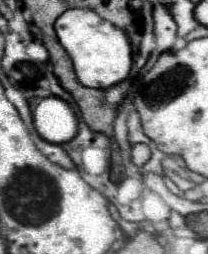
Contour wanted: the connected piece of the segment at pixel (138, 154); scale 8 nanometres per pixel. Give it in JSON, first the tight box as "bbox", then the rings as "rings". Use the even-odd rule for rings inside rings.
{"bbox":[132,145,150,167],"rings":[[[134,145],[132,147],[132,161],[136,167],[142,167],[150,159],[150,147],[148,145]]]}

